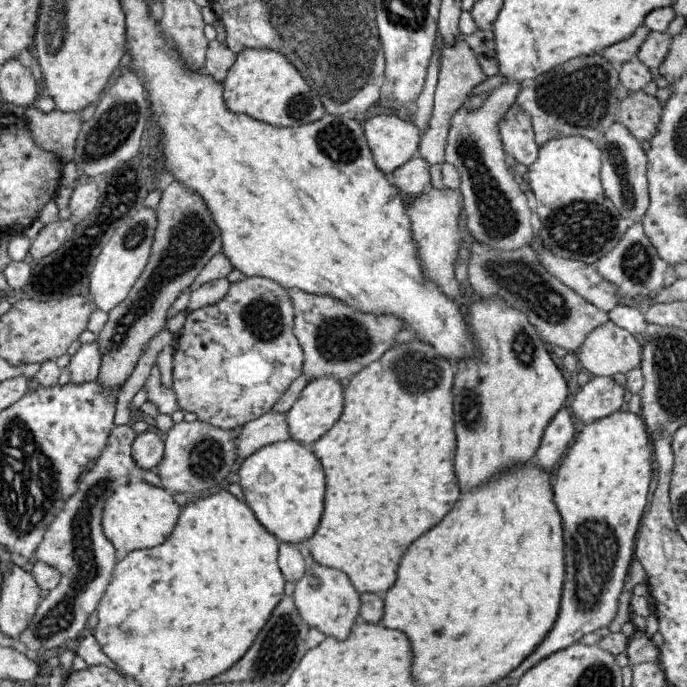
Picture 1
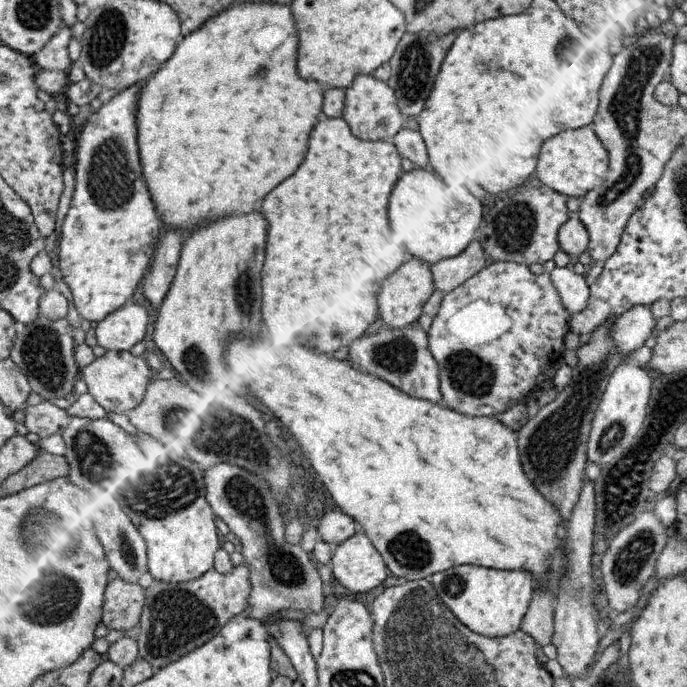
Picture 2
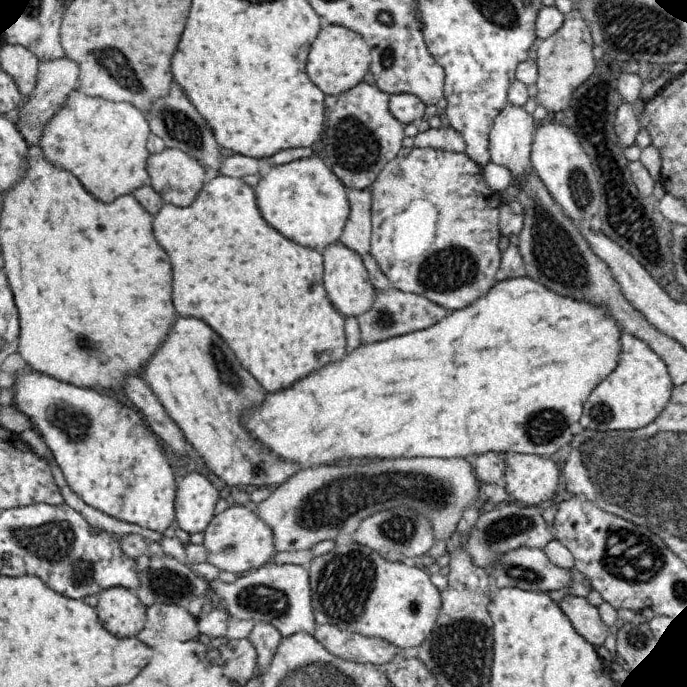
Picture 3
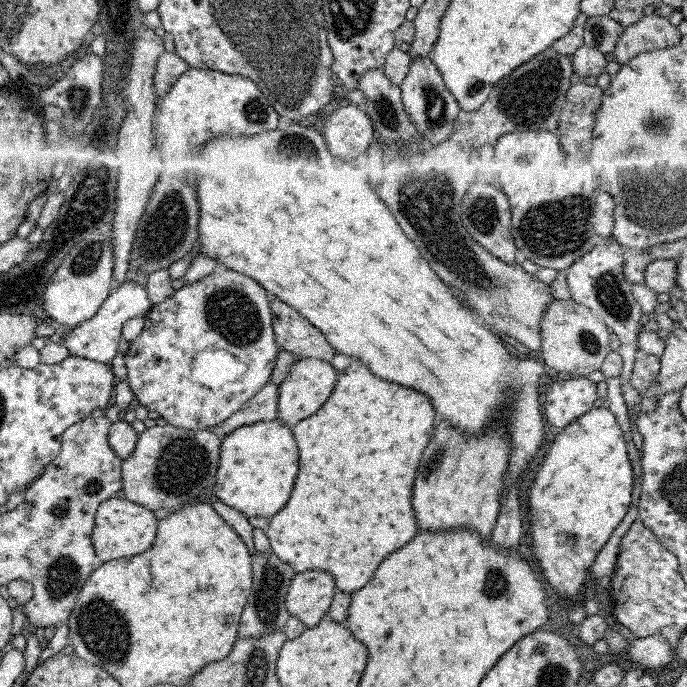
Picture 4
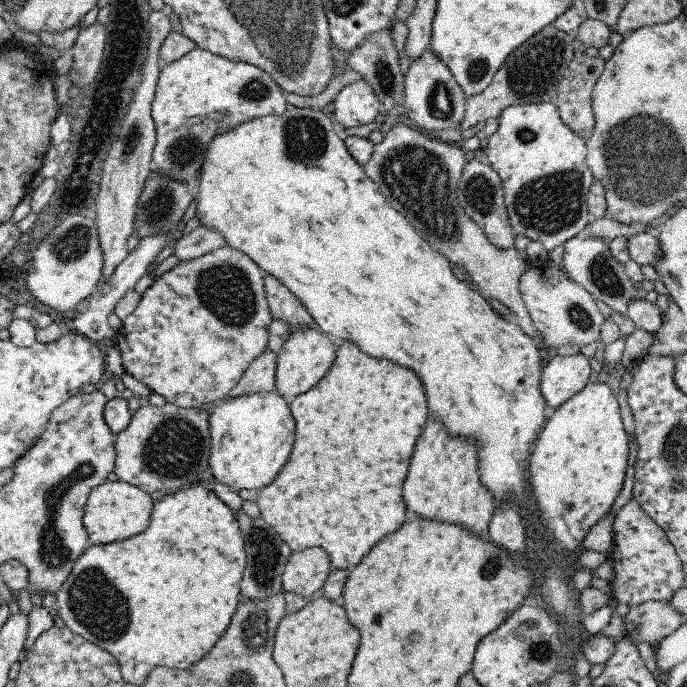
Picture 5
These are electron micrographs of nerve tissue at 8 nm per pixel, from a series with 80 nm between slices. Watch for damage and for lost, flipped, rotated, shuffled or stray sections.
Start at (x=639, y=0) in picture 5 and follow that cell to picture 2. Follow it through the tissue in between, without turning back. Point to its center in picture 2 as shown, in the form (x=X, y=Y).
(x=58, y=686)

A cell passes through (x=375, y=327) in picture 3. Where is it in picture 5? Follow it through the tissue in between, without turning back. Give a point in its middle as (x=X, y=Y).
(x=284, y=307)

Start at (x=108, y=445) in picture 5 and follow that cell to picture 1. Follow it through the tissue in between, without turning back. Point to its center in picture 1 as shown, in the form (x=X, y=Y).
(x=74, y=543)

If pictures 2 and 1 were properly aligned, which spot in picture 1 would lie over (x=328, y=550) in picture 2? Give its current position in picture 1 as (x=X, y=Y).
(x=421, y=153)

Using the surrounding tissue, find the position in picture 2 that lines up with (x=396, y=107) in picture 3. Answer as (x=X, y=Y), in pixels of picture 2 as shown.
(x=567, y=235)

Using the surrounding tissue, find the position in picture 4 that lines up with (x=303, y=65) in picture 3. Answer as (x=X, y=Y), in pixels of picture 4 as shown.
(x=143, y=553)

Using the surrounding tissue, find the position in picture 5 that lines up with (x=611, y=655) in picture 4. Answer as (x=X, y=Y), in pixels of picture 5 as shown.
(x=605, y=632)

